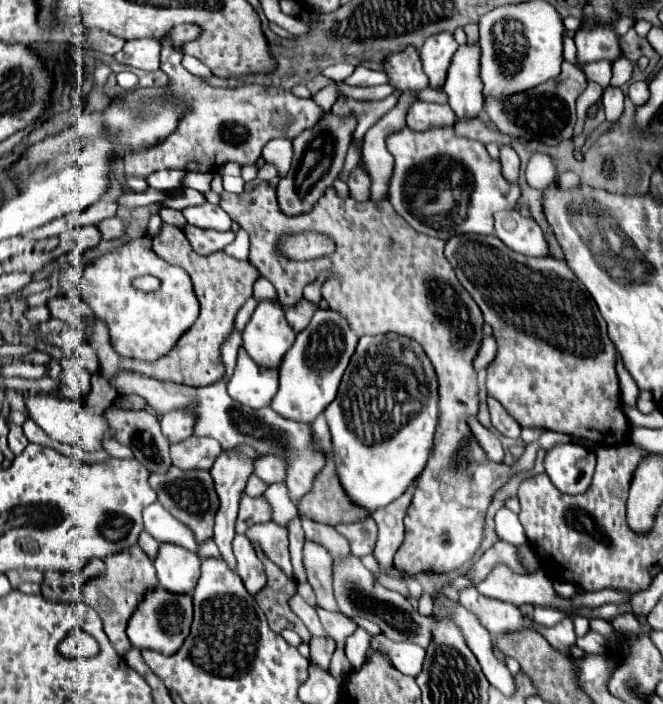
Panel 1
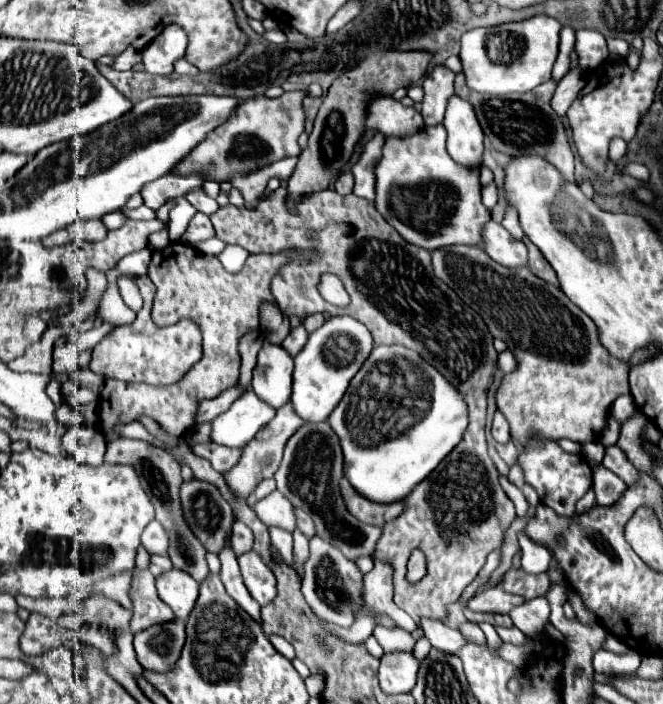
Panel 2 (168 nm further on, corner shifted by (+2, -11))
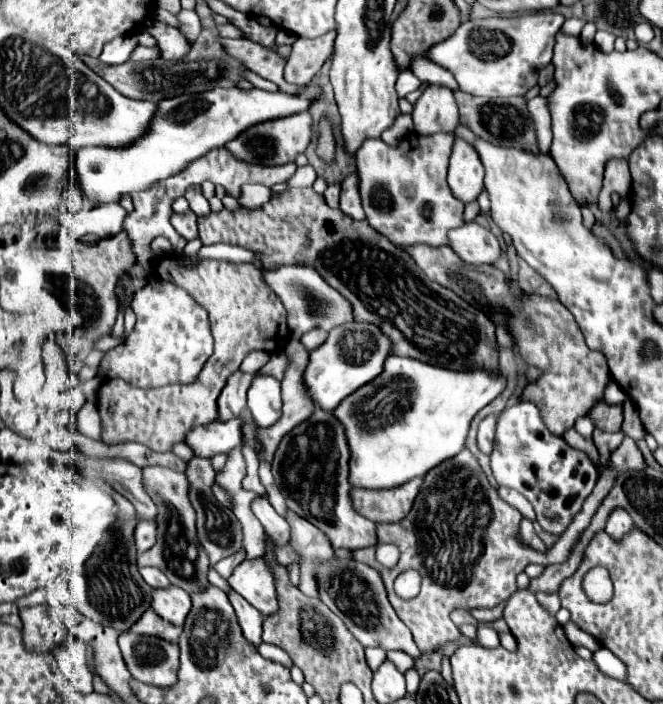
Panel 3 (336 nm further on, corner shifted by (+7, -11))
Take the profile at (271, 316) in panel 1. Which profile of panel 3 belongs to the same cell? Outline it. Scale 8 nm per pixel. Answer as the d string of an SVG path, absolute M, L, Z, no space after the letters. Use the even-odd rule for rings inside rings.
M256 375L248 391L248 409L258 427L270 427L280 417L280 381L270 375Z

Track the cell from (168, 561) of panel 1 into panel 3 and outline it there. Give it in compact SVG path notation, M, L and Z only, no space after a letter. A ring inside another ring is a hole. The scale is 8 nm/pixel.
M170 585L166 589L152 589L152 609L174 625L184 625L190 607L190 595L182 587Z

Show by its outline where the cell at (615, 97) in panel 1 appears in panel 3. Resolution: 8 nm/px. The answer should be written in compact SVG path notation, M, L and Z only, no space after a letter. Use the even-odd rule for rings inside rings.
M610 159L604 171L604 187L600 191L600 199L598 199L598 207L602 211L610 211L612 209L612 201L610 195L614 191L618 191L622 197L630 195L630 169L628 169L628 161L624 159Z

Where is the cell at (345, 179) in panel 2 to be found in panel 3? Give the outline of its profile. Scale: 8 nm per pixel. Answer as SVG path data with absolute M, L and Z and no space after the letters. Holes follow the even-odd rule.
M340 183L328 185L328 189L324 191L324 197L326 197L326 203L328 203L330 207L338 207L338 199L340 199Z

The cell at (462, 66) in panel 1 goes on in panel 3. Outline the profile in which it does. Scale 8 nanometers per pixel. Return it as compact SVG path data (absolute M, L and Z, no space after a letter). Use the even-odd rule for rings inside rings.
M452 133L454 145L452 145L452 155L450 155L450 167L448 167L448 185L462 203L474 201L482 187L484 187L484 167L480 161L478 151Z

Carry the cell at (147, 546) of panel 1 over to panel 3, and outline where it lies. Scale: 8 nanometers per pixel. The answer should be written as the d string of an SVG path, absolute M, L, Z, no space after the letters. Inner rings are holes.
M142 567L140 573L144 575L144 581L150 585L150 587L168 587L170 581L166 579L166 575L156 569L156 567Z

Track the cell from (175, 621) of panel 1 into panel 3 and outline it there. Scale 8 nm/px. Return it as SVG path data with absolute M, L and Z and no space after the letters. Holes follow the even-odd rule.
M122 633L120 651L134 679L156 687L170 687L176 683L178 673L178 643L160 637Z

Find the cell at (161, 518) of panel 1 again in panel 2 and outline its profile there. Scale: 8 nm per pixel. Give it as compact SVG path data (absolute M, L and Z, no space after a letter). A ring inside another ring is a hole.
M151 521L143 535L141 535L141 545L151 553L151 555L167 555L167 547L169 547L169 541L167 541L167 533L165 529L161 527L159 521Z

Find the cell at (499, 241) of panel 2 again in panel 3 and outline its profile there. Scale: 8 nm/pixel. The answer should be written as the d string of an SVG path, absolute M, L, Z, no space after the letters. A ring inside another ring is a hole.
M476 221L450 231L450 247L470 265L492 265L504 253L498 237Z

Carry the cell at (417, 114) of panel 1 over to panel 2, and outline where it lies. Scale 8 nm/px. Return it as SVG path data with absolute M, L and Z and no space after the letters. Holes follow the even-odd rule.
M375 95L367 101L365 129L387 137L407 137L423 129L423 117L415 107L405 107L391 95Z

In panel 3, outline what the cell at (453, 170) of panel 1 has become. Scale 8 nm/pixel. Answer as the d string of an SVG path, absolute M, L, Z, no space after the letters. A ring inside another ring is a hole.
M408 133L396 147L386 145L382 139L366 139L356 151L356 171L366 219L394 245L446 245L448 231L464 225L464 205L452 195L446 181L450 147L450 133Z

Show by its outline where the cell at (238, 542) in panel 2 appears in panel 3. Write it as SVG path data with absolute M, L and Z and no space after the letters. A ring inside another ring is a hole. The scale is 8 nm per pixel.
M240 549L238 553L234 553L234 555L226 557L226 559L222 559L220 563L216 563L216 565L214 565L214 569L216 569L224 579L228 579L228 577L232 575L234 567L236 567L238 563L242 563L242 559L244 559L244 557L246 557L246 549Z

